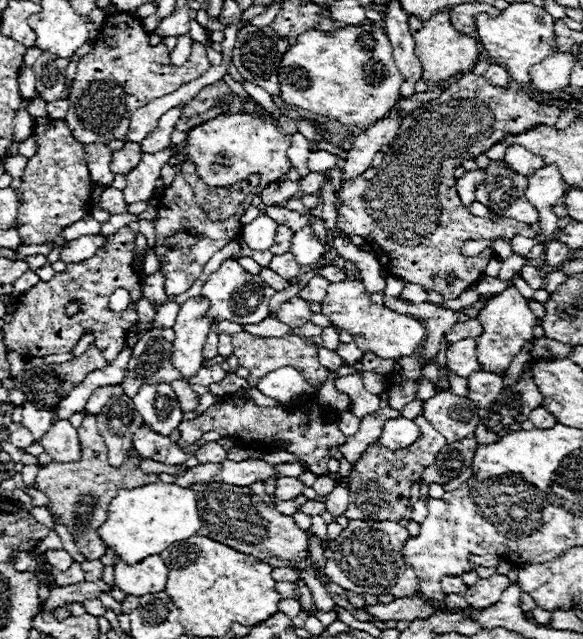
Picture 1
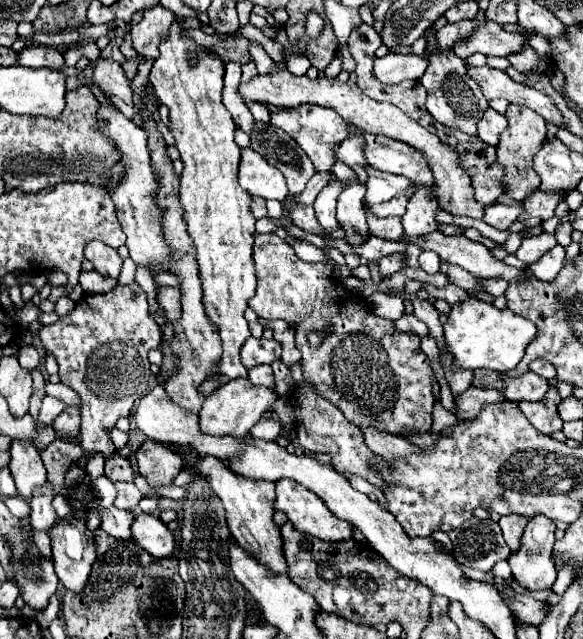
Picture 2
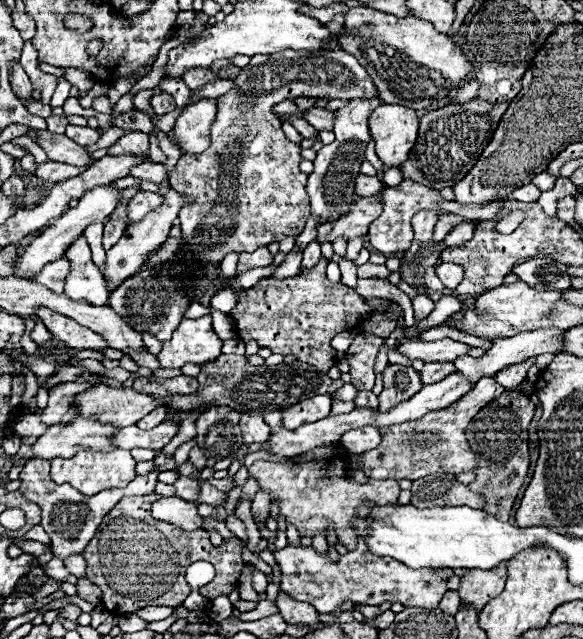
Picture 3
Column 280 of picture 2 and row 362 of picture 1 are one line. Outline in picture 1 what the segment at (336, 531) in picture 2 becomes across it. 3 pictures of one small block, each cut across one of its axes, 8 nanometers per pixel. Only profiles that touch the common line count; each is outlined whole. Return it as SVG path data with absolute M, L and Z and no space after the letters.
M508 288L496 296L492 296L486 306L480 310L478 320L484 328L482 336L476 338L476 350L478 350L478 360L484 372L492 372L492 374L504 374L506 368L510 366L512 358L516 358L524 344L530 342L534 338L534 324L536 324L536 316L530 312L528 308L528 300L520 296L518 288Z

